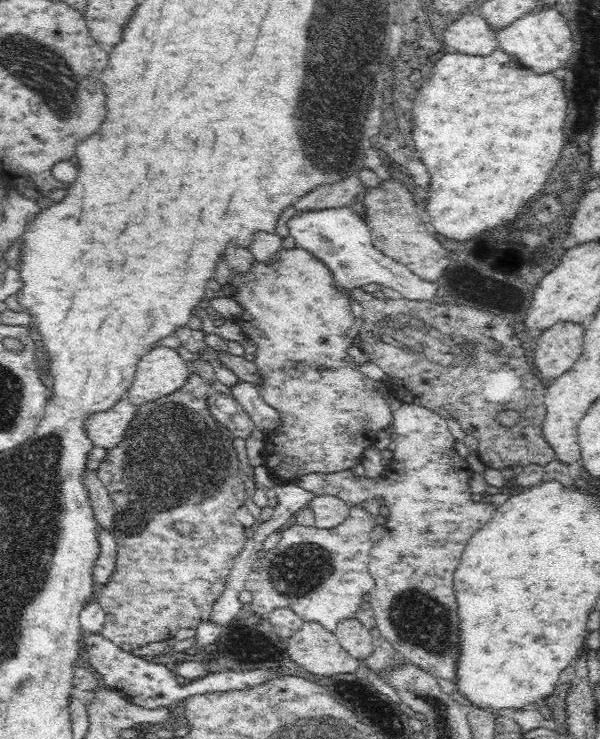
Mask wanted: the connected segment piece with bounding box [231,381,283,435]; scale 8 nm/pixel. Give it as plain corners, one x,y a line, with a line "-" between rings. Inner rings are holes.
241,381
231,388
231,394
243,408
244,413
253,420
256,430
265,435
280,430
283,424
281,415
267,404
256,385

